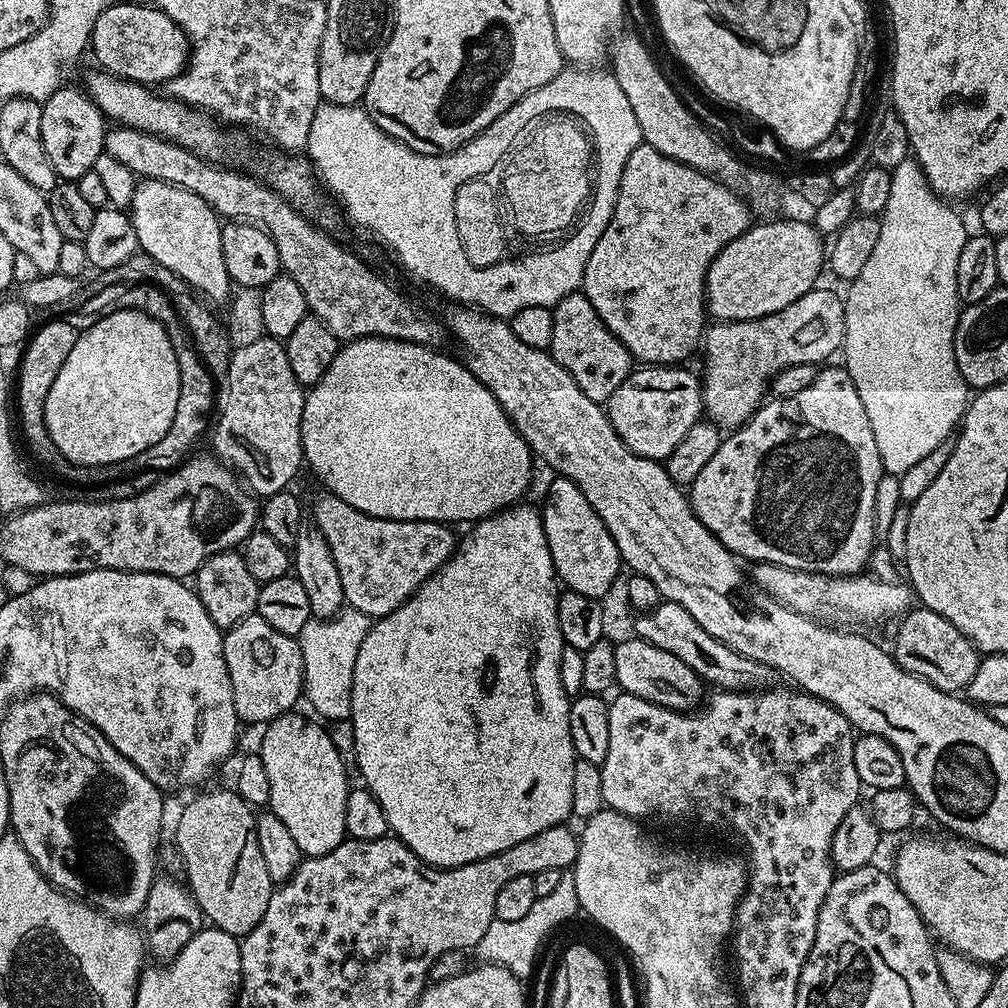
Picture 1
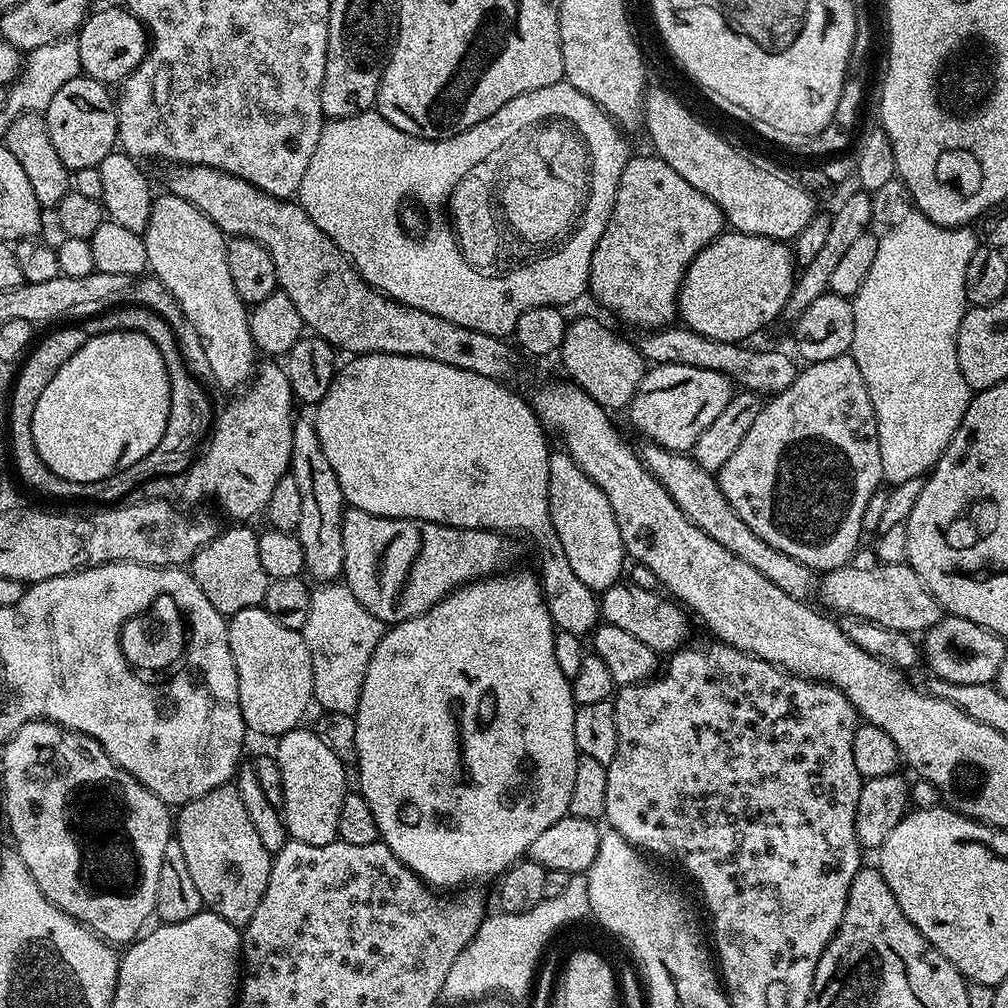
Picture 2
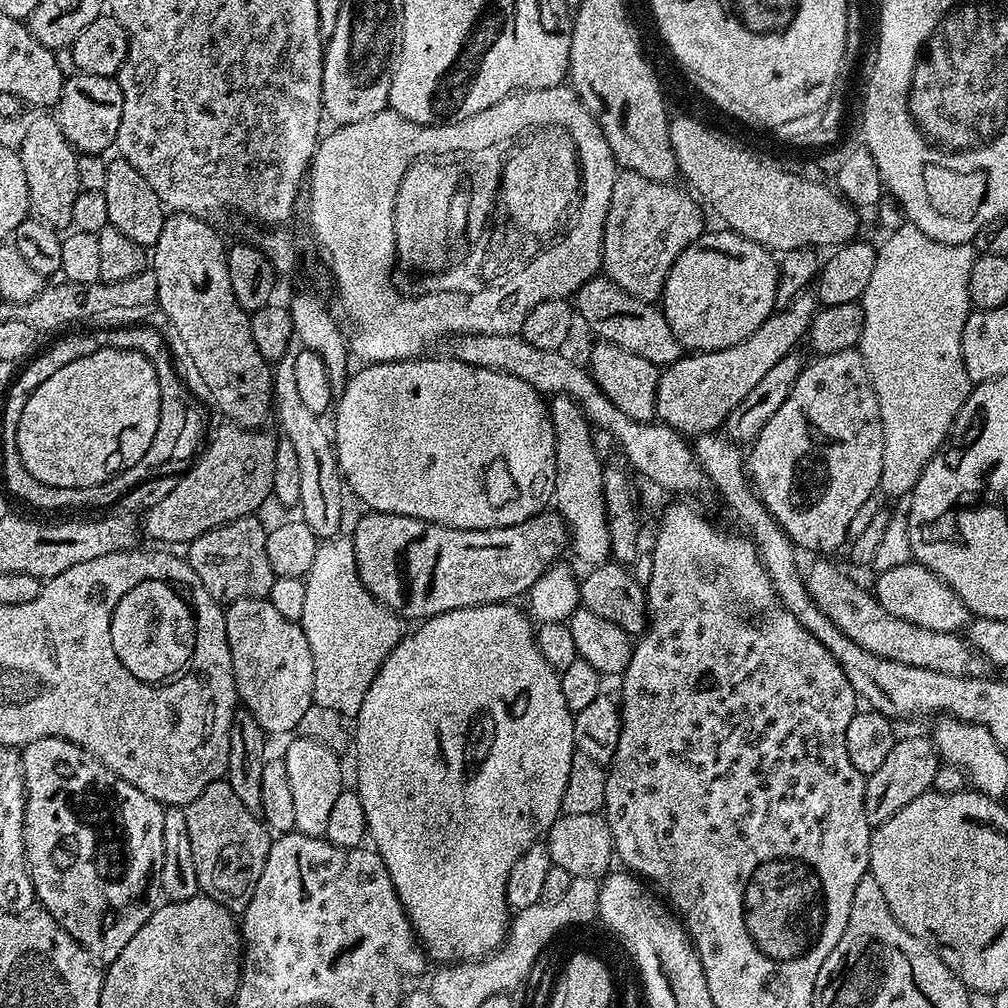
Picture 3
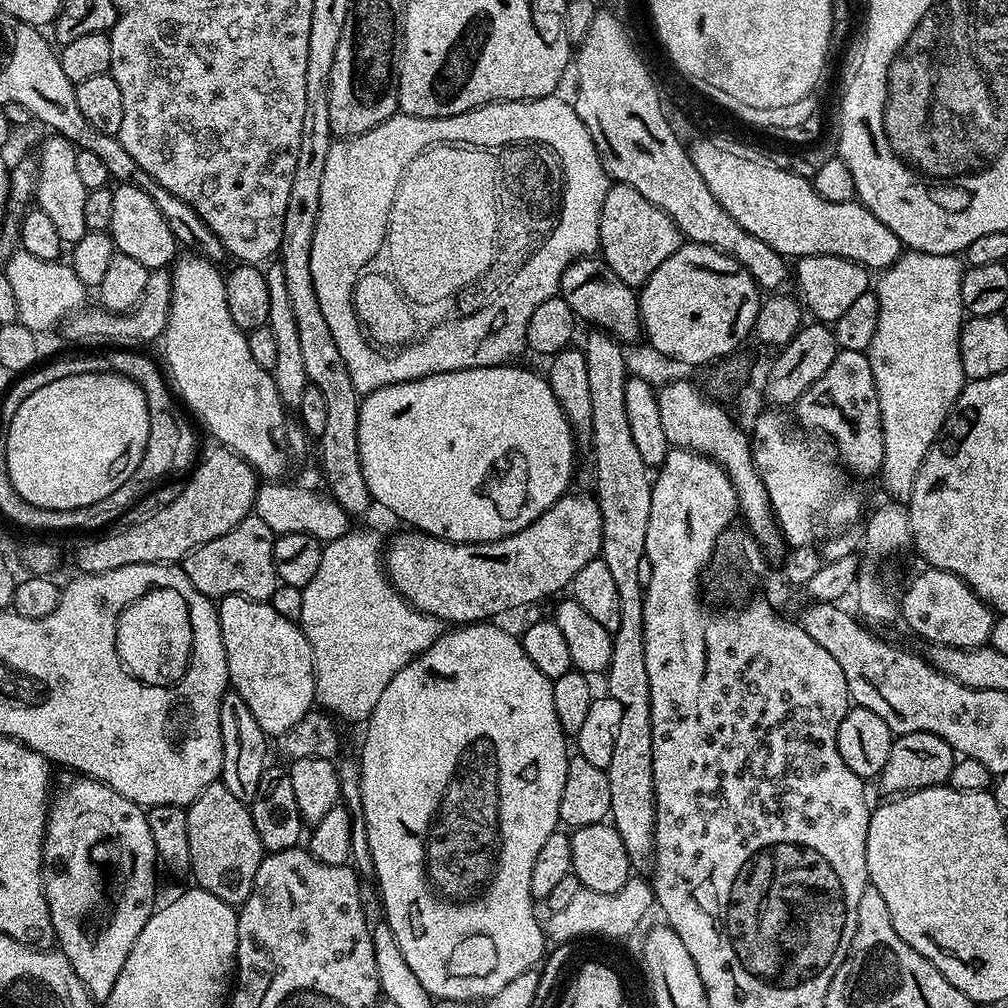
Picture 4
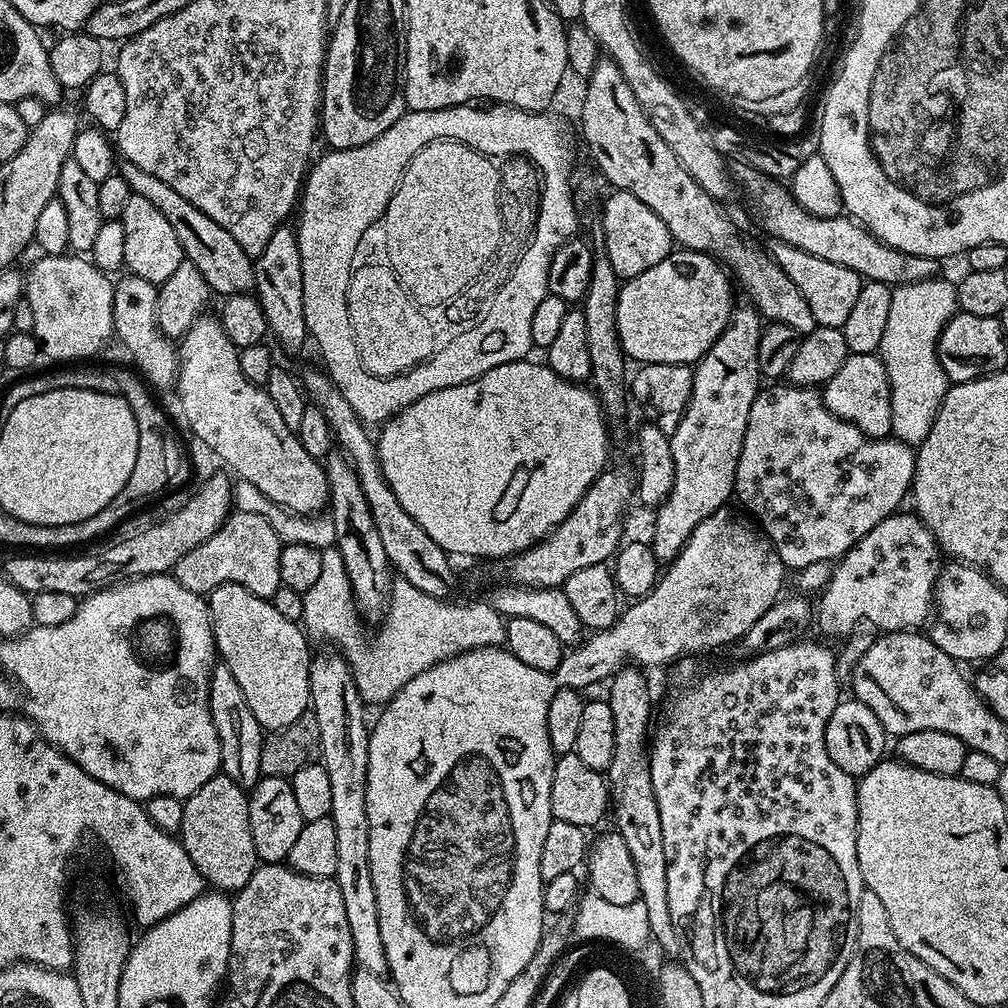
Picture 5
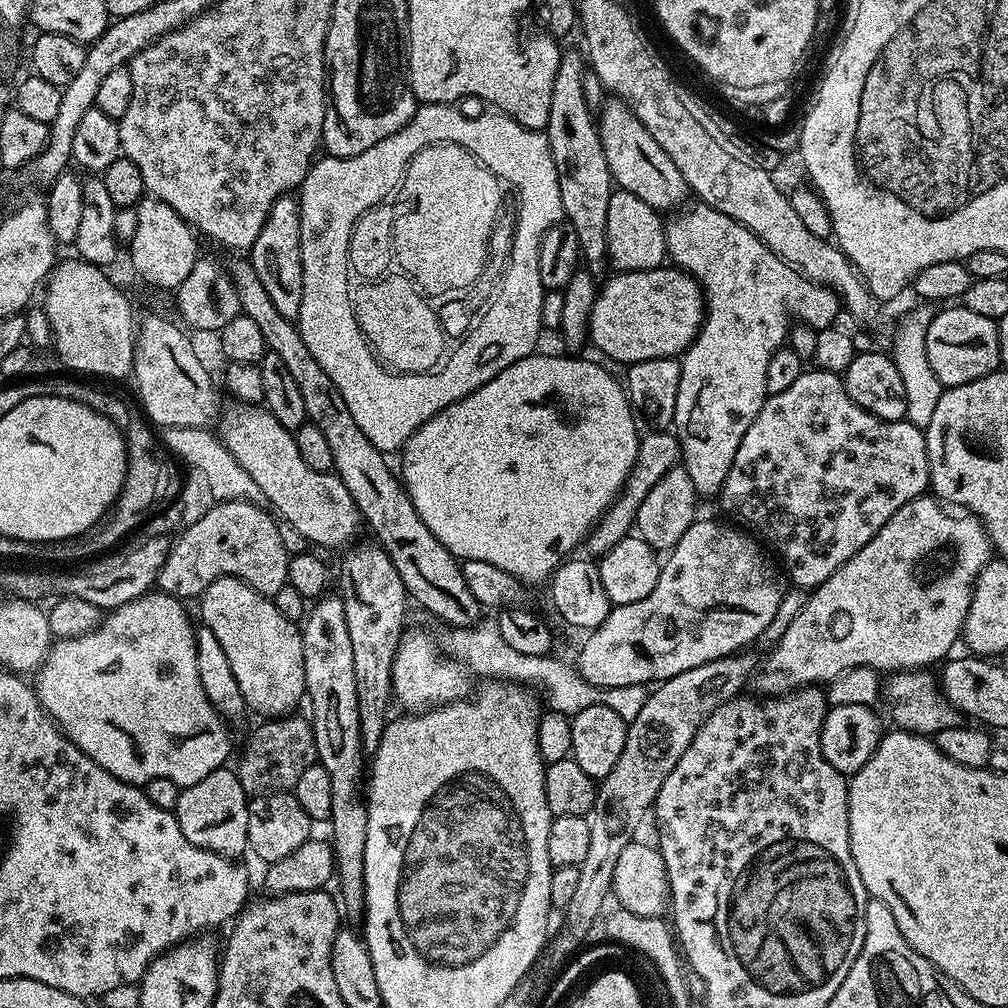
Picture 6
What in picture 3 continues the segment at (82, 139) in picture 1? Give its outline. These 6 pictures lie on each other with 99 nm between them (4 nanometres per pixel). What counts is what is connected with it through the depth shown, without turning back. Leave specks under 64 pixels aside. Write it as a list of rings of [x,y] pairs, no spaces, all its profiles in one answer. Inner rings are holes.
[[[79,71],[73,75],[74,76],[69,75],[67,79],[65,79],[64,89],[60,95],[60,100],[54,109],[54,115],[56,121],[58,122],[58,126],[62,130],[62,134],[66,136],[66,138],[72,144],[73,148],[76,149],[77,153],[83,154],[85,156],[98,156],[107,153],[107,148],[109,147],[111,149],[116,143],[116,135],[118,134],[118,122],[122,122],[122,90],[120,89],[120,81],[119,79],[113,77],[98,77],[97,75],[84,74]]]

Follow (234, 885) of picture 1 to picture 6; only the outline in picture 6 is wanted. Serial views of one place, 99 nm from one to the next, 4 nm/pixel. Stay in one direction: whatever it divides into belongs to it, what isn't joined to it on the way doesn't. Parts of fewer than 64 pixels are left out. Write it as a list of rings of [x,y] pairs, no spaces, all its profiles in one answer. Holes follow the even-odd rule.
[[[225,766],[206,774],[202,782],[194,782],[194,786],[180,789],[180,797],[174,809],[174,815],[182,834],[194,846],[208,848],[212,852],[229,858],[240,858],[243,852],[249,851],[246,834],[246,818],[248,817],[248,801],[239,775]]]

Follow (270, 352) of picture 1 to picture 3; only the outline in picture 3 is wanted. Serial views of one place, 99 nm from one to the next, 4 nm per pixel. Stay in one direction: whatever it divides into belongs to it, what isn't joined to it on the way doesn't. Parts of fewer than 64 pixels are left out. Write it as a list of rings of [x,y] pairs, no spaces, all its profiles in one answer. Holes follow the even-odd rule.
[[[224,427],[228,428],[218,429],[208,449],[195,457],[193,468],[177,479],[170,495],[143,513],[142,532],[147,539],[149,536],[152,540],[161,540],[164,546],[187,546],[218,526],[259,513],[264,499],[272,496],[277,437],[271,436],[268,430]]]

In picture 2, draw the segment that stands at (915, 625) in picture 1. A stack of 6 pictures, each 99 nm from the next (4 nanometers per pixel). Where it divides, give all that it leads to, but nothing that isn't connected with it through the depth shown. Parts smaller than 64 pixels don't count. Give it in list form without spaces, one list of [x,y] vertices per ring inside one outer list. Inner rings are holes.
[[[941,615],[940,621],[930,626],[922,636],[922,660],[937,680],[954,682],[962,686],[992,684],[998,666],[1006,655],[1006,642],[998,634],[970,622],[966,618]]]

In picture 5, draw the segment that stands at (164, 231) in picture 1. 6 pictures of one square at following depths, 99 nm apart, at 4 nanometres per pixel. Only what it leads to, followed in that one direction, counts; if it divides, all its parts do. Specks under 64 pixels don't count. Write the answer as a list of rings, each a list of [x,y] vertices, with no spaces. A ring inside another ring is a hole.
[[[201,318],[194,322],[194,326],[190,326],[190,330],[181,336],[178,341],[178,355],[180,357],[180,374],[177,381],[177,391],[180,392],[180,408],[184,411],[184,420],[192,427],[191,435],[201,439],[215,449],[215,453],[221,458],[222,465],[230,466],[237,472],[236,476],[241,480],[250,482],[251,485],[256,486],[262,494],[270,498],[271,502],[276,503],[278,506],[284,508],[288,512],[296,513],[300,516],[311,516],[313,514],[320,514],[329,507],[328,505],[328,479],[324,473],[324,466],[321,461],[316,460],[310,454],[306,454],[306,450],[302,450],[302,442],[297,438],[296,433],[291,432],[289,427],[286,426],[285,420],[278,414],[278,409],[274,406],[274,402],[268,397],[265,389],[259,384],[250,382],[246,378],[246,374],[242,374],[240,369],[240,354],[235,344],[230,342],[230,338],[226,338],[226,330],[220,324],[219,319]]]

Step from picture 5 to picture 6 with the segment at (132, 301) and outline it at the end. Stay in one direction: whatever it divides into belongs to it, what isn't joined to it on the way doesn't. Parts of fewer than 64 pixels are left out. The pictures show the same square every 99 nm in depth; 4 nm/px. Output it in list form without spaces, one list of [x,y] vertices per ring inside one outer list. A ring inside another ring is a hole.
[[[148,316],[139,321],[131,375],[131,379],[136,380],[136,392],[140,395],[138,404],[157,429],[208,428],[215,425],[221,415],[220,396],[212,385],[207,366],[200,361],[191,338],[187,336],[189,333],[173,320],[164,316]]]

